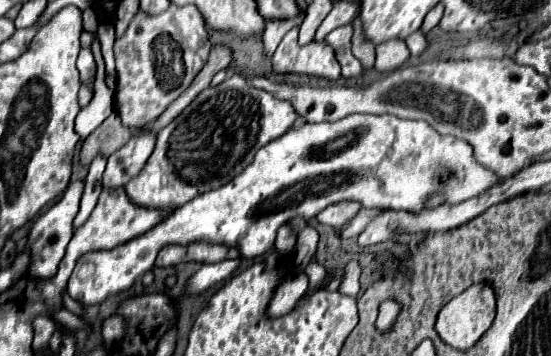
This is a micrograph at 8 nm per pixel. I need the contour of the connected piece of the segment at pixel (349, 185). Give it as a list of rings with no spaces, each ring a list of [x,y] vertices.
[[[352,113],[340,121],[312,123],[284,133],[282,137],[264,145],[256,153],[254,161],[230,183],[222,185],[220,189],[198,195],[196,199],[184,203],[182,207],[176,207],[144,235],[134,237],[128,243],[118,245],[110,251],[84,253],[84,257],[76,261],[74,273],[67,283],[66,290],[74,301],[82,301],[84,305],[100,305],[108,297],[130,289],[140,275],[148,273],[156,261],[158,251],[166,245],[187,246],[194,241],[208,241],[208,243],[236,247],[240,251],[240,257],[250,259],[264,255],[266,251],[272,249],[278,225],[294,217],[312,219],[330,203],[350,199],[350,201],[360,201],[364,207],[388,207],[394,211],[420,213],[424,209],[424,199],[434,191],[442,191],[448,197],[448,203],[460,203],[480,195],[494,183],[498,183],[498,177],[492,171],[488,171],[484,165],[478,165],[474,161],[472,147],[466,141],[456,139],[452,135],[440,135],[432,125],[428,125],[422,119],[408,121],[388,113],[384,115]]]

